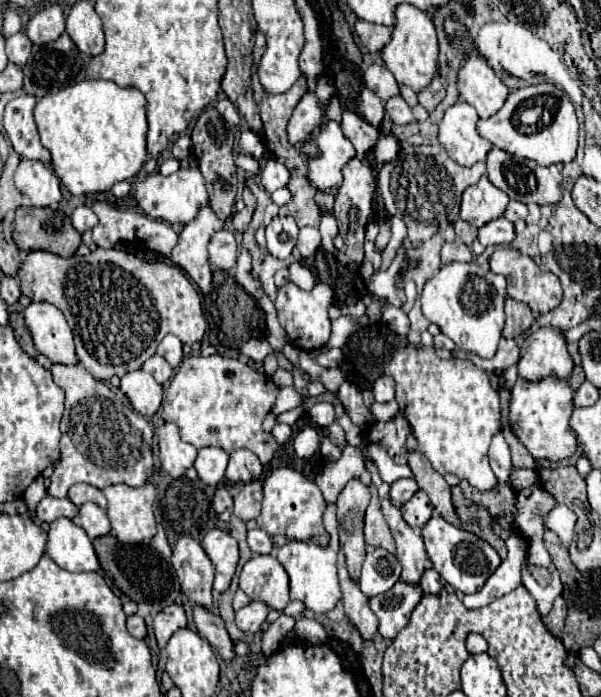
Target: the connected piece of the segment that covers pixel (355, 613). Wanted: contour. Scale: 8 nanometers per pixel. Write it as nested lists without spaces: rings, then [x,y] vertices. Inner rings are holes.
[[[342,548],[338,550],[338,578],[340,578],[340,590],[342,590],[344,608],[346,608],[348,618],[354,622],[354,626],[358,628],[362,638],[372,640],[378,632],[378,620],[376,620],[376,614],[368,606],[368,598],[360,592],[358,582],[354,582],[348,576]]]

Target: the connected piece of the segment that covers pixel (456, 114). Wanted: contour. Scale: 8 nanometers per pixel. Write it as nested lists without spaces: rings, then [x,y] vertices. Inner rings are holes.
[[[462,100],[450,106],[442,118],[438,140],[446,154],[460,166],[474,166],[492,150],[492,142],[484,140],[476,132],[476,122],[476,110]]]

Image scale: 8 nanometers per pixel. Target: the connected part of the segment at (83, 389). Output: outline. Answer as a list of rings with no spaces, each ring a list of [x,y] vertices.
[[[52,364],[50,372],[54,374],[54,382],[64,388],[66,392],[66,408],[62,416],[62,440],[60,440],[60,462],[56,464],[52,476],[50,476],[50,488],[48,494],[56,498],[64,498],[68,494],[68,488],[76,482],[88,482],[96,488],[106,488],[110,484],[128,484],[128,486],[142,486],[150,480],[152,474],[152,436],[154,430],[150,422],[132,410],[128,400],[122,400],[118,394],[112,392],[112,388],[106,382],[94,380],[84,366],[78,364]]]

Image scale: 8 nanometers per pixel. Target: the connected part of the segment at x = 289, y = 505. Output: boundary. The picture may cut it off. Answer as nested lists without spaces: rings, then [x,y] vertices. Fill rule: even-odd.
[[[278,468],[264,480],[262,514],[256,520],[258,520],[258,528],[268,532],[270,536],[284,534],[292,540],[306,542],[314,536],[324,534],[324,526],[322,526],[324,508],[326,508],[326,500],[314,480],[308,480],[306,476],[302,476],[292,468]]]

